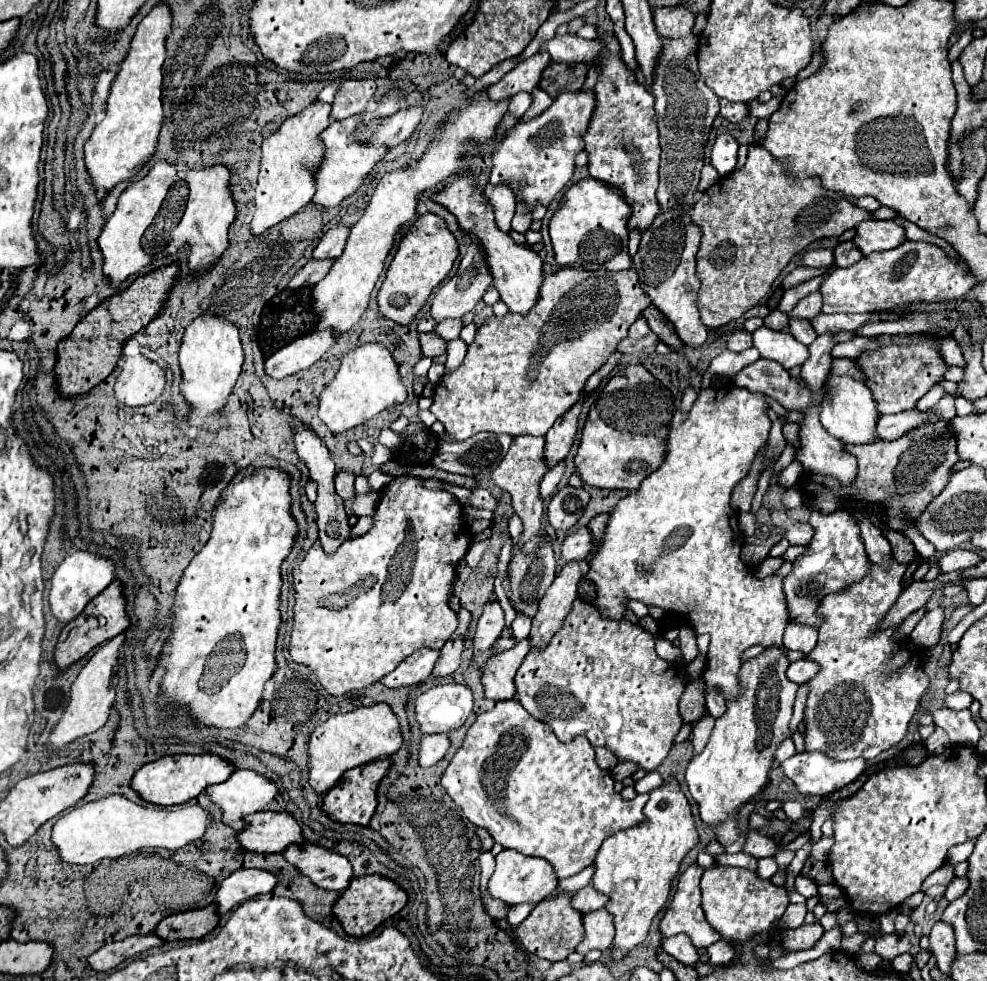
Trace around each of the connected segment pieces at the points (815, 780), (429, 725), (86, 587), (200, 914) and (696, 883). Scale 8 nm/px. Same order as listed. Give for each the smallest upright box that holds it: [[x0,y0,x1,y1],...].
[[782,753,866,795],[414,683,472,733],[48,551,114,625],[154,905,218,941],[658,863,720,949]]

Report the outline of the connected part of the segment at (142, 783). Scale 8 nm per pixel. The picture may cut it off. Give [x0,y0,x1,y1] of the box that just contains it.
[130,755,234,807]

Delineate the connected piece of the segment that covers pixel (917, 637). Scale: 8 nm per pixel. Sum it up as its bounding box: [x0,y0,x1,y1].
[910,609,944,649]

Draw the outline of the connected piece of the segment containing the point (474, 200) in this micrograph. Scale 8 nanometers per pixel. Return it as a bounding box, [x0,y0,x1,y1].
[432,173,542,315]

